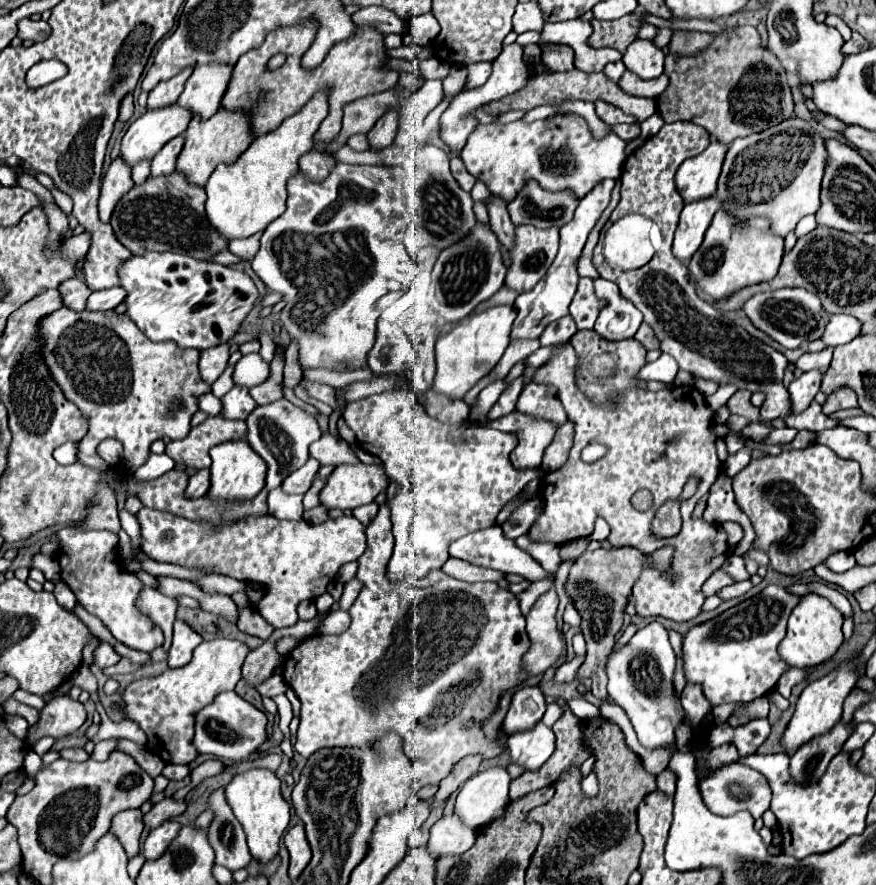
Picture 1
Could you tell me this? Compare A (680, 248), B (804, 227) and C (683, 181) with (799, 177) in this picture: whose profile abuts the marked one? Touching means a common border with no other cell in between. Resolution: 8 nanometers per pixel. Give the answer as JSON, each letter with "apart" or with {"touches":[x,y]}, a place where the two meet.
{"A":{"touches":[719,199]},"B":{"touches":[801,219]},"C":{"touches":[720,169]}}

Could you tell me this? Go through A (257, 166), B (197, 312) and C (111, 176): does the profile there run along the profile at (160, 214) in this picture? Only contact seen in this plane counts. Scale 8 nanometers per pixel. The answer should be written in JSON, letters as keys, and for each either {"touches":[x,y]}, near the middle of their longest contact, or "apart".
{"A":{"touches":[208,219]},"B":{"touches":[173,252]},"C":{"touches":[117,202]}}

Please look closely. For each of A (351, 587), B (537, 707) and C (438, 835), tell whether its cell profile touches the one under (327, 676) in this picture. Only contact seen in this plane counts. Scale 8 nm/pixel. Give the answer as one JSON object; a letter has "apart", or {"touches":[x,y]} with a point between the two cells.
{"A":{"touches":[359,592]},"B":{"touches":[504,731]},"C":"apart"}

